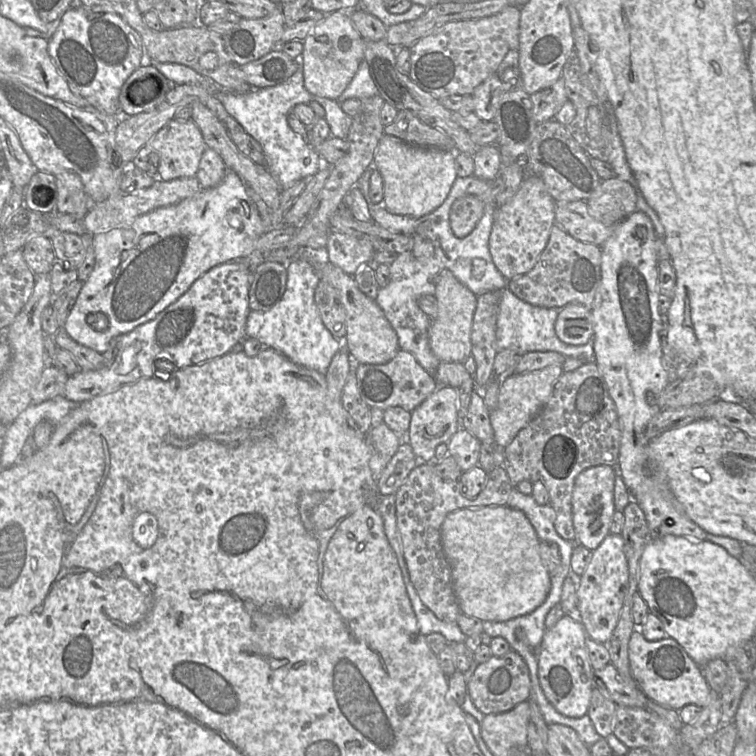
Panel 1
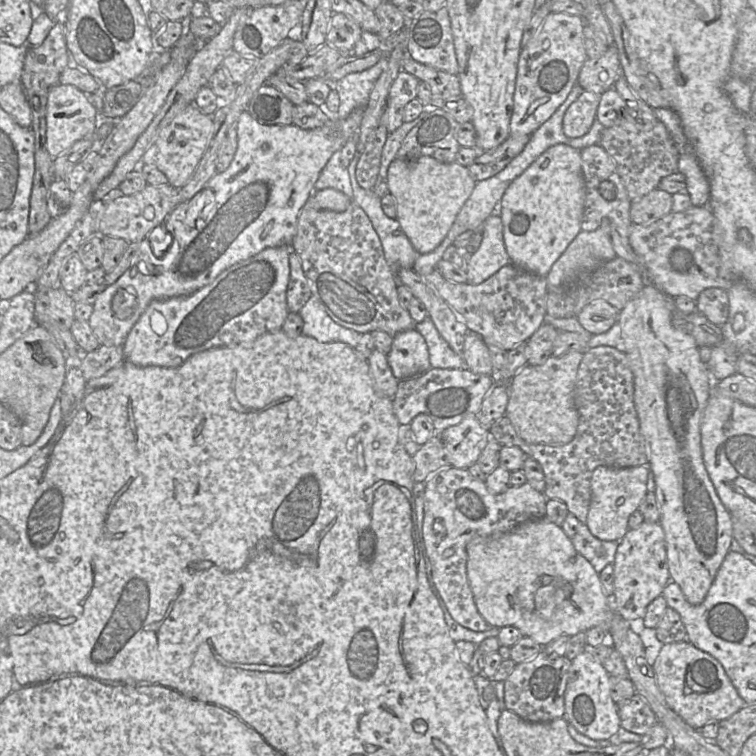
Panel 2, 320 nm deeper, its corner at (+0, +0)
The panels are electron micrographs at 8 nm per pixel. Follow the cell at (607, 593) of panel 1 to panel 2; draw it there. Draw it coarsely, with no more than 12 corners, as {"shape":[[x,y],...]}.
{"shape":[[659,522],[618,545],[611,603],[643,619],[671,581]]}

